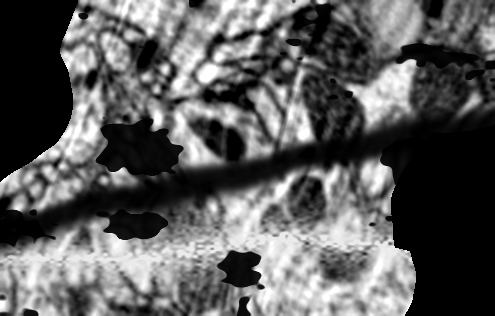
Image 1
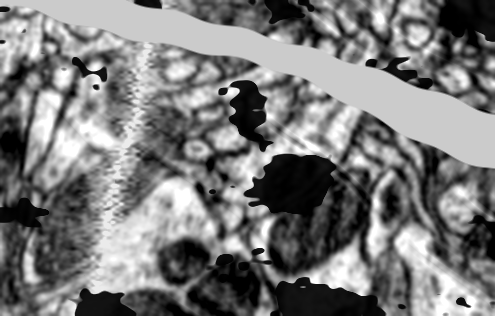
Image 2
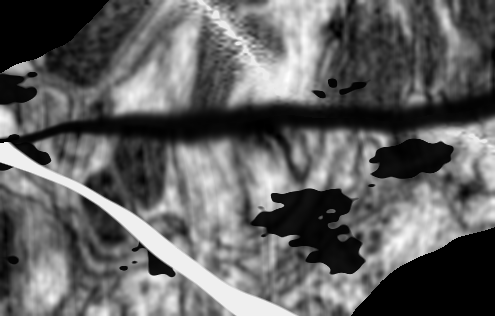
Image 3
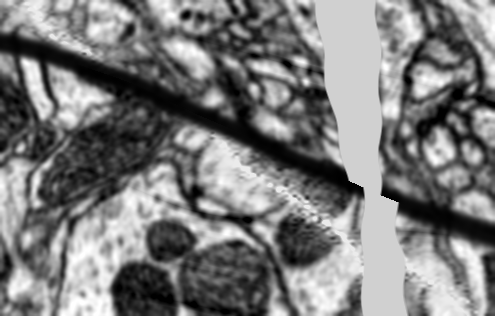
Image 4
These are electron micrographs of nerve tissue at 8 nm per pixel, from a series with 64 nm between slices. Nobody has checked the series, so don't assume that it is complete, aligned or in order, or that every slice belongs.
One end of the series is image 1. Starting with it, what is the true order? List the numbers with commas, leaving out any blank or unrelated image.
1, 3, 2, 4

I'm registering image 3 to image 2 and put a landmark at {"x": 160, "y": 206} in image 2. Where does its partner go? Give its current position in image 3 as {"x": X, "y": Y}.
{"x": 297, "y": 83}

